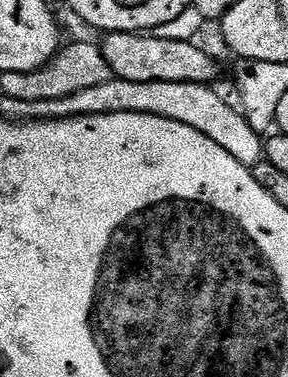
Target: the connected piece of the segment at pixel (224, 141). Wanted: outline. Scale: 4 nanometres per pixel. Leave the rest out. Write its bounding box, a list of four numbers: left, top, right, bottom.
[67,79,263,167]

